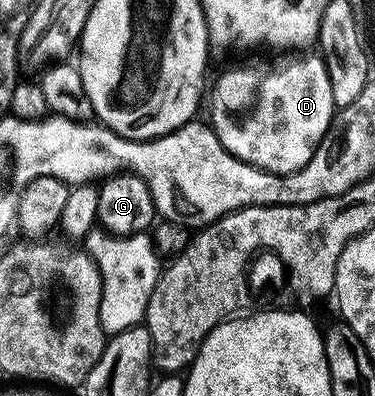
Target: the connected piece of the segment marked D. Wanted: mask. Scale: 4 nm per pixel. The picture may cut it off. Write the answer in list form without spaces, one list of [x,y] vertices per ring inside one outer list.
[[[309,54],[301,57],[306,59],[301,59],[298,63],[287,64],[282,71],[273,71],[270,75],[263,76],[258,83],[249,71],[229,71],[218,81],[217,88],[213,91],[213,108],[209,115],[213,118],[213,132],[219,137],[223,149],[227,149],[236,159],[242,159],[245,163],[262,167],[276,175],[297,171],[307,165],[307,161],[311,161],[315,149],[333,123],[335,108],[325,63],[320,54]]]

